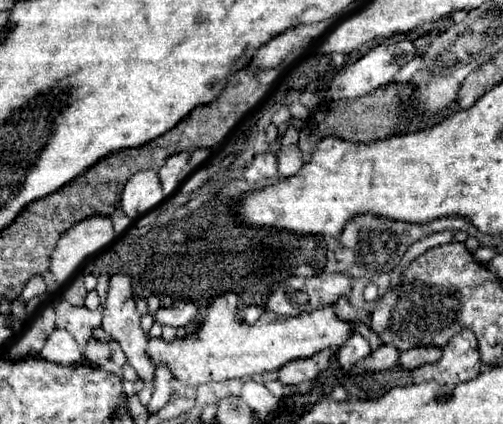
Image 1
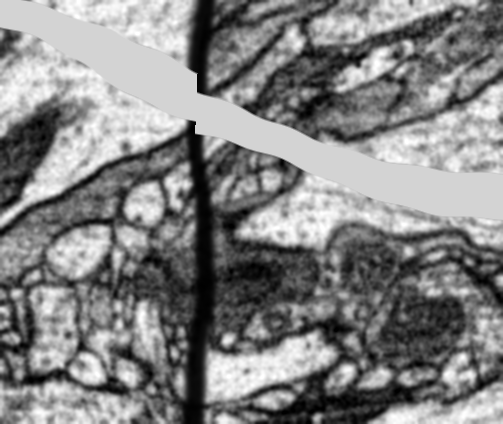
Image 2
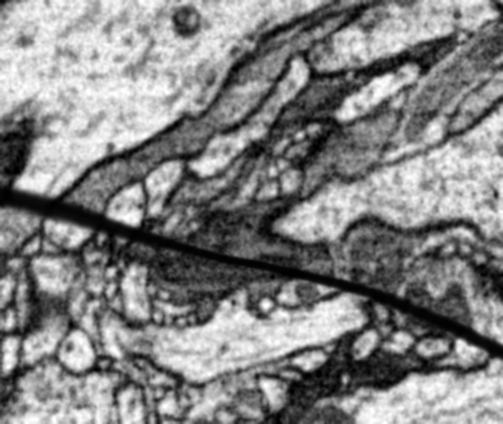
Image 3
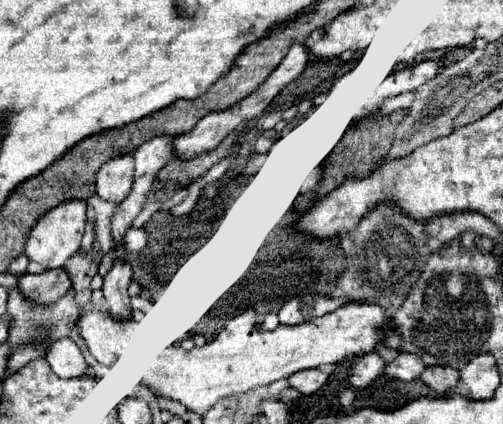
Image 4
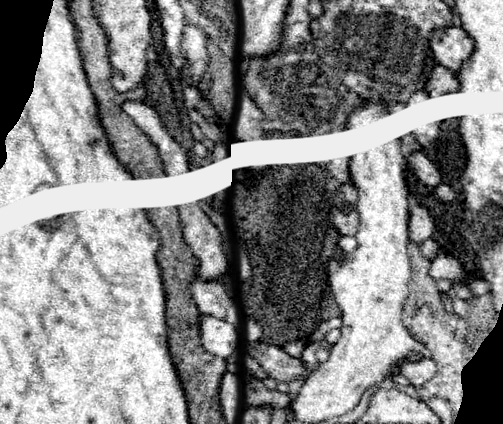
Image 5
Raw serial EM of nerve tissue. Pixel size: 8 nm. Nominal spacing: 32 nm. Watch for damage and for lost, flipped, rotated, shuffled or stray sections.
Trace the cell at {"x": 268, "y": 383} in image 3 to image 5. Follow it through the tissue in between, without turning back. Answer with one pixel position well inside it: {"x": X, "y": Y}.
{"x": 446, "y": 265}

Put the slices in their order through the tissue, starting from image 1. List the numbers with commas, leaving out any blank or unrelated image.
1, 2, 3, 4, 5

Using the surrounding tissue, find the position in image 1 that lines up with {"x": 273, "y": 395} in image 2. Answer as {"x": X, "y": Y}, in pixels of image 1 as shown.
{"x": 299, "y": 369}

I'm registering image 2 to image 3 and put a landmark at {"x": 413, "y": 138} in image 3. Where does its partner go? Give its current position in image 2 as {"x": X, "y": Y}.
{"x": 413, "y": 106}

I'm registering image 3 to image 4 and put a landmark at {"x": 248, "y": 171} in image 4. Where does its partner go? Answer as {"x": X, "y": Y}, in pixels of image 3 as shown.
{"x": 260, "y": 199}

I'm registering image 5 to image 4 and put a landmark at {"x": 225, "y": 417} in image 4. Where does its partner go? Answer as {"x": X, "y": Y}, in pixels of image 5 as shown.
{"x": 423, "y": 321}

